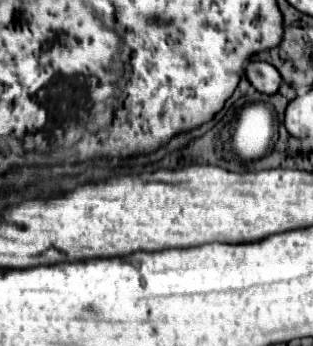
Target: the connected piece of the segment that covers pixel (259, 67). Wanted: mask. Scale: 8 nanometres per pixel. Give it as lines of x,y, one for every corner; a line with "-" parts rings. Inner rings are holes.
251,61
247,65
247,77
251,81
251,85
259,91
259,93
267,93
267,95
275,95
283,83
279,71
263,61

